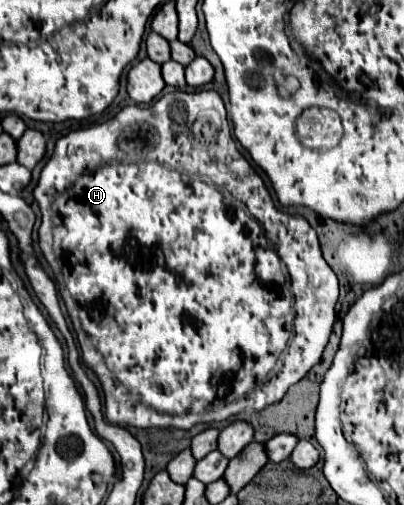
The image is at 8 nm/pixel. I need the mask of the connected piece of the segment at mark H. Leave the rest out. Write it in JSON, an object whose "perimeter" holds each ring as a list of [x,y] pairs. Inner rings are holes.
{"perimeter":[[[201,89],[201,91],[173,91],[173,93],[167,93],[163,95],[161,99],[157,99],[155,103],[151,103],[149,107],[127,107],[123,109],[117,117],[113,117],[111,121],[107,123],[100,123],[96,125],[89,126],[89,128],[79,128],[71,130],[67,135],[63,135],[61,139],[57,139],[55,143],[55,149],[53,149],[53,155],[47,159],[41,175],[39,175],[39,181],[33,189],[33,197],[35,201],[39,203],[39,209],[41,209],[41,227],[39,227],[39,247],[47,259],[47,263],[51,263],[51,269],[55,269],[55,275],[59,275],[59,279],[63,279],[65,287],[69,289],[69,293],[75,297],[75,301],[79,303],[79,306],[66,305],[70,307],[69,316],[72,320],[72,324],[75,330],[77,343],[81,346],[81,360],[86,363],[97,375],[97,379],[101,381],[101,387],[105,391],[105,419],[111,423],[111,425],[125,425],[125,427],[139,427],[139,429],[149,429],[149,427],[175,427],[175,429],[191,429],[193,425],[197,423],[215,423],[215,421],[225,421],[233,415],[239,415],[247,409],[251,411],[261,411],[265,409],[267,405],[273,405],[277,401],[283,399],[283,395],[287,393],[287,389],[291,385],[295,385],[297,381],[301,381],[307,371],[319,363],[321,359],[321,353],[329,341],[329,335],[331,335],[331,329],[333,329],[333,323],[335,323],[335,303],[337,303],[337,297],[339,297],[339,281],[337,281],[337,275],[333,273],[333,269],[327,265],[327,261],[323,259],[321,255],[321,247],[319,247],[319,241],[317,241],[317,233],[311,229],[311,225],[307,223],[305,217],[301,215],[287,215],[279,209],[275,209],[273,205],[273,199],[269,195],[269,191],[265,189],[263,185],[263,179],[255,173],[255,169],[249,165],[249,161],[237,151],[237,145],[235,141],[231,139],[231,129],[229,129],[229,121],[227,121],[227,111],[225,111],[225,105],[219,97],[217,91],[213,89]],[[195,169],[203,171],[207,169],[209,175],[215,171],[215,179],[219,185],[209,185],[205,181],[205,175],[197,173],[197,175],[191,175],[195,173]],[[51,207],[55,211],[55,215],[59,217],[59,227],[53,229],[53,239],[51,239]]]}

